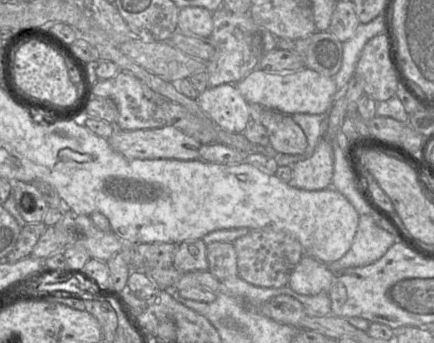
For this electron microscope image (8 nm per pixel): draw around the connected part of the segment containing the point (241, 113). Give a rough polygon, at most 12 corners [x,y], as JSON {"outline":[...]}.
{"outline":[[235,84],[207,87],[196,98],[221,129],[242,133],[249,104]]}

